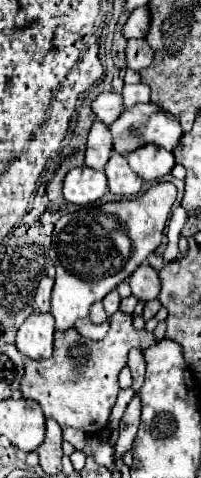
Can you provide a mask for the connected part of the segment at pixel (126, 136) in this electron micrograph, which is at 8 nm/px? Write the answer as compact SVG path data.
M151 102L125 108L109 130L113 136L113 150L121 156L147 144L173 150L183 134L179 120L167 116L167 112L155 108Z

